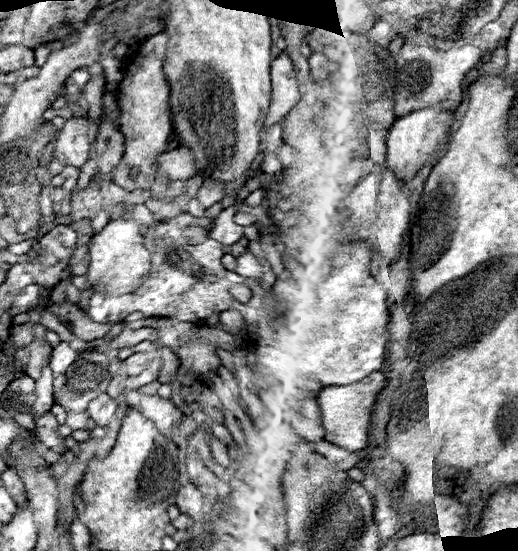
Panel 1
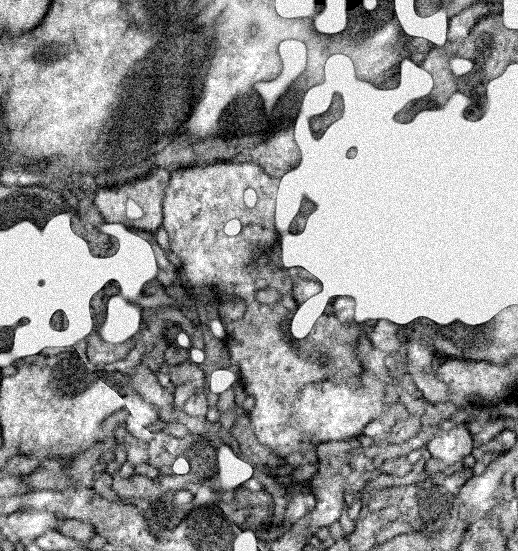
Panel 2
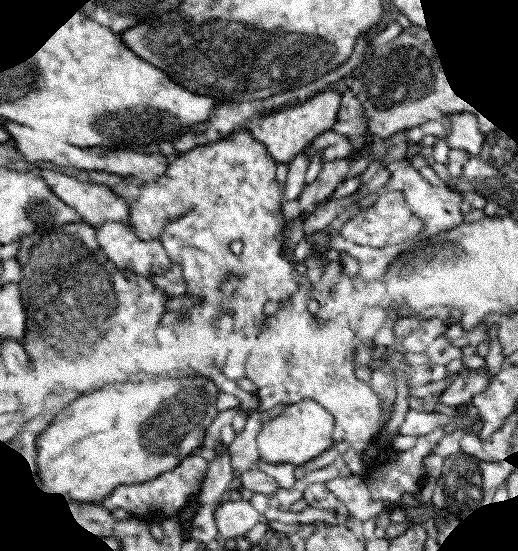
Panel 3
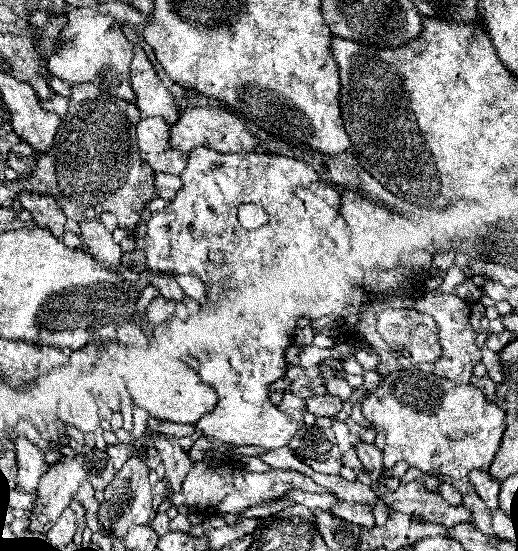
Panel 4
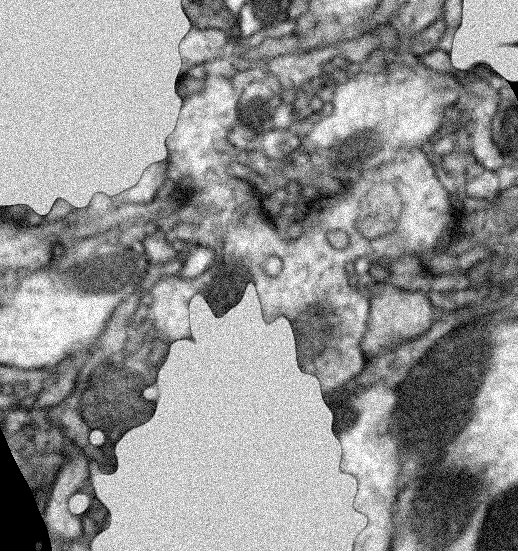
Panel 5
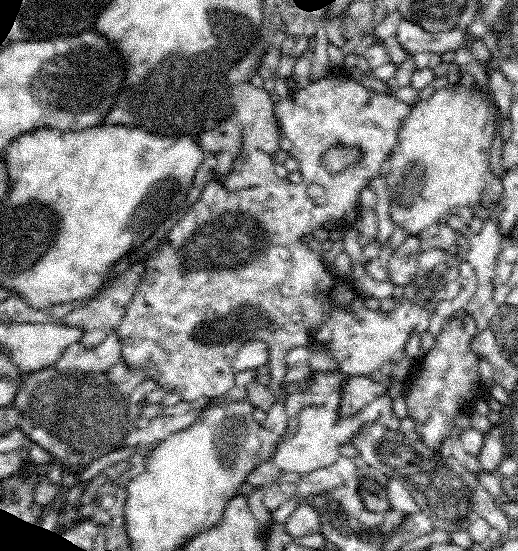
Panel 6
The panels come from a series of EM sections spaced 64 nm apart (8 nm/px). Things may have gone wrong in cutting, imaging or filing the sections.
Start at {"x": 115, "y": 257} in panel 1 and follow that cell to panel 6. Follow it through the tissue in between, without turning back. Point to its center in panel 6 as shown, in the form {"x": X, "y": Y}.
{"x": 323, "y": 439}

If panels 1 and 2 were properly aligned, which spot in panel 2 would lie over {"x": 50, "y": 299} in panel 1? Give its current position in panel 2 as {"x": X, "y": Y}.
{"x": 296, "y": 483}

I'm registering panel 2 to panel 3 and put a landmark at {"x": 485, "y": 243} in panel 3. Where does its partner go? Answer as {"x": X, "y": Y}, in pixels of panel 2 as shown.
{"x": 35, "y": 384}

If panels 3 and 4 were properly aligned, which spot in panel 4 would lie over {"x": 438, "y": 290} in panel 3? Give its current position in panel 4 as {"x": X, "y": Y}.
{"x": 387, "y": 416}

